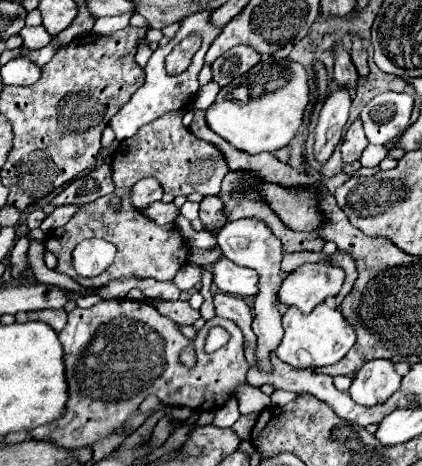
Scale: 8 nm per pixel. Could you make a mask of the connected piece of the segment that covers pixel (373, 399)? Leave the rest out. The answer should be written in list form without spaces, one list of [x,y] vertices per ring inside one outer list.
[[[369,360],[353,378],[349,388],[351,398],[363,406],[375,406],[387,402],[399,390],[401,376],[391,360]]]

